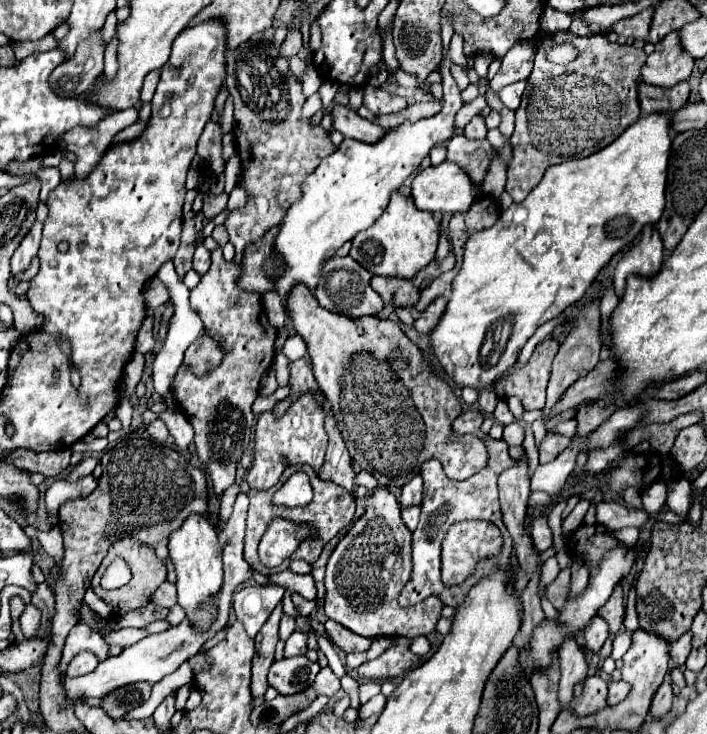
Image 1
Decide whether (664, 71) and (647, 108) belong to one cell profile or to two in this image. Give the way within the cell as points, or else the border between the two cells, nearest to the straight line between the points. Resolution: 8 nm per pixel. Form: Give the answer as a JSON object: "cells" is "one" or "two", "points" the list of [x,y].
{"cells":"two","points":[[641,83],[647,85],[654,85],[660,88],[671,88],[674,87],[676,84],[679,84],[680,82],[687,80]]}

